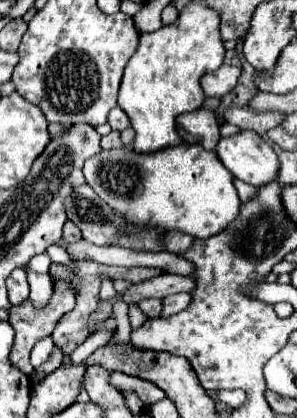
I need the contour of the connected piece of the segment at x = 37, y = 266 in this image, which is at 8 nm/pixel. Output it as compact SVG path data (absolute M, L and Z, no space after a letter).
M37 254L31 262L27 262L25 270L31 270L31 272L37 272L37 274L45 274L49 272L49 256L47 254Z

